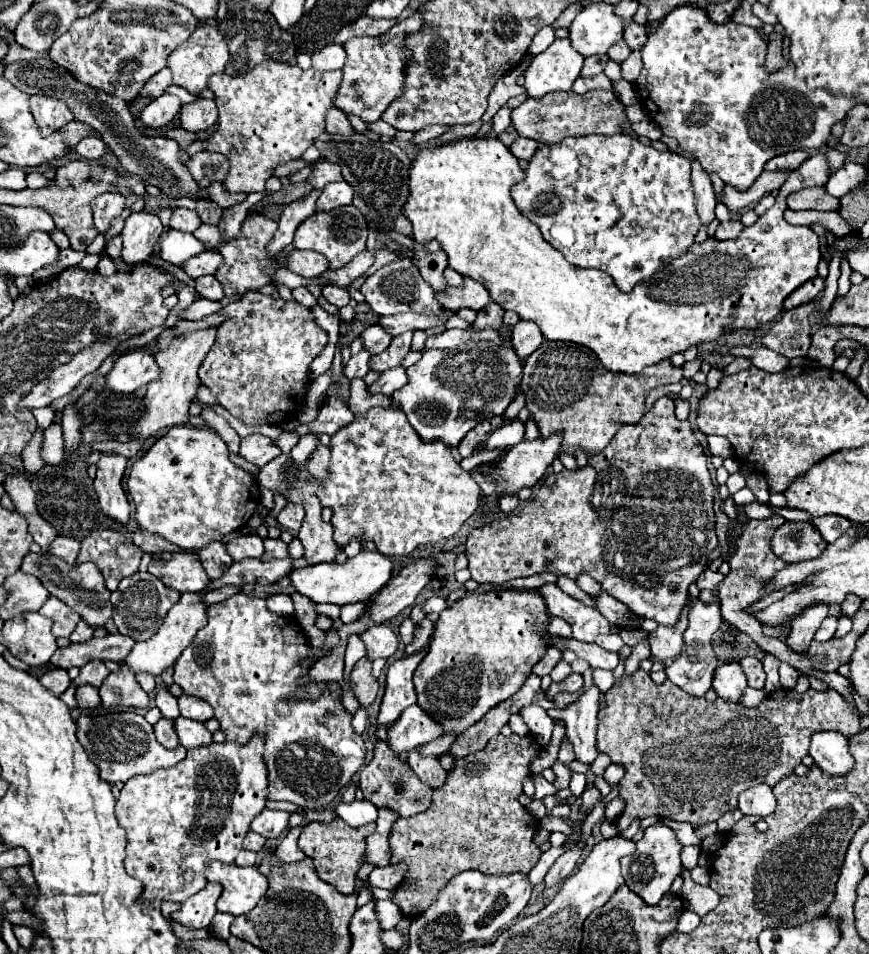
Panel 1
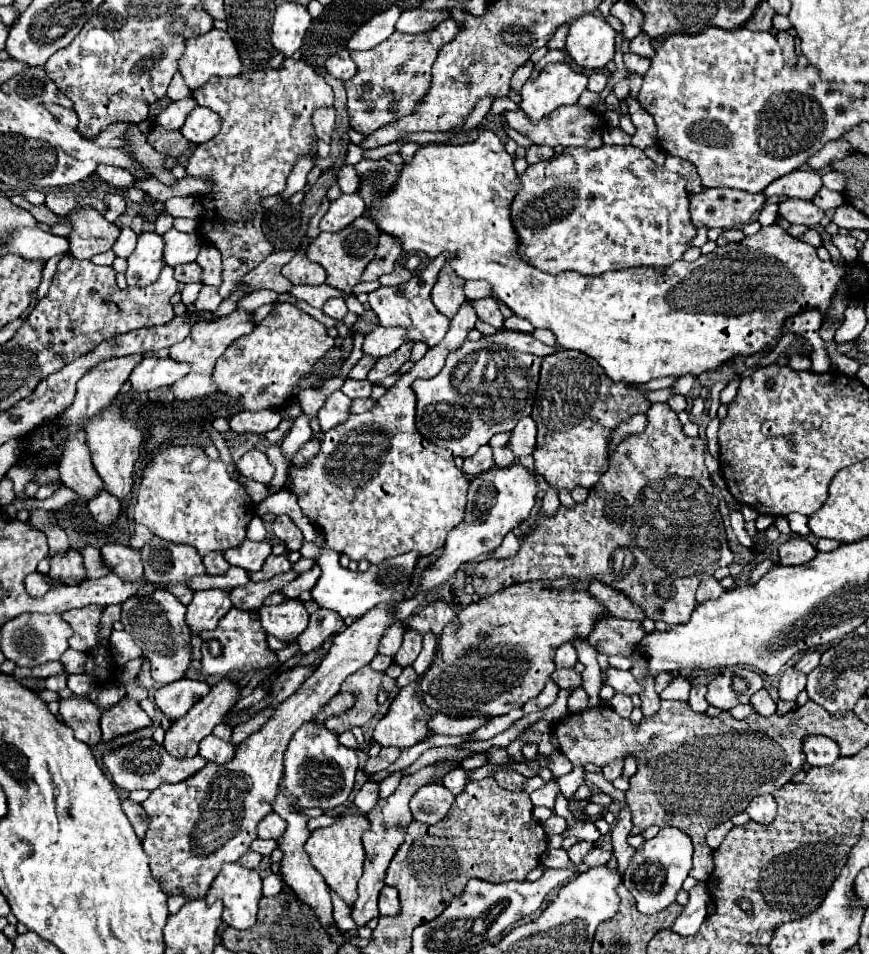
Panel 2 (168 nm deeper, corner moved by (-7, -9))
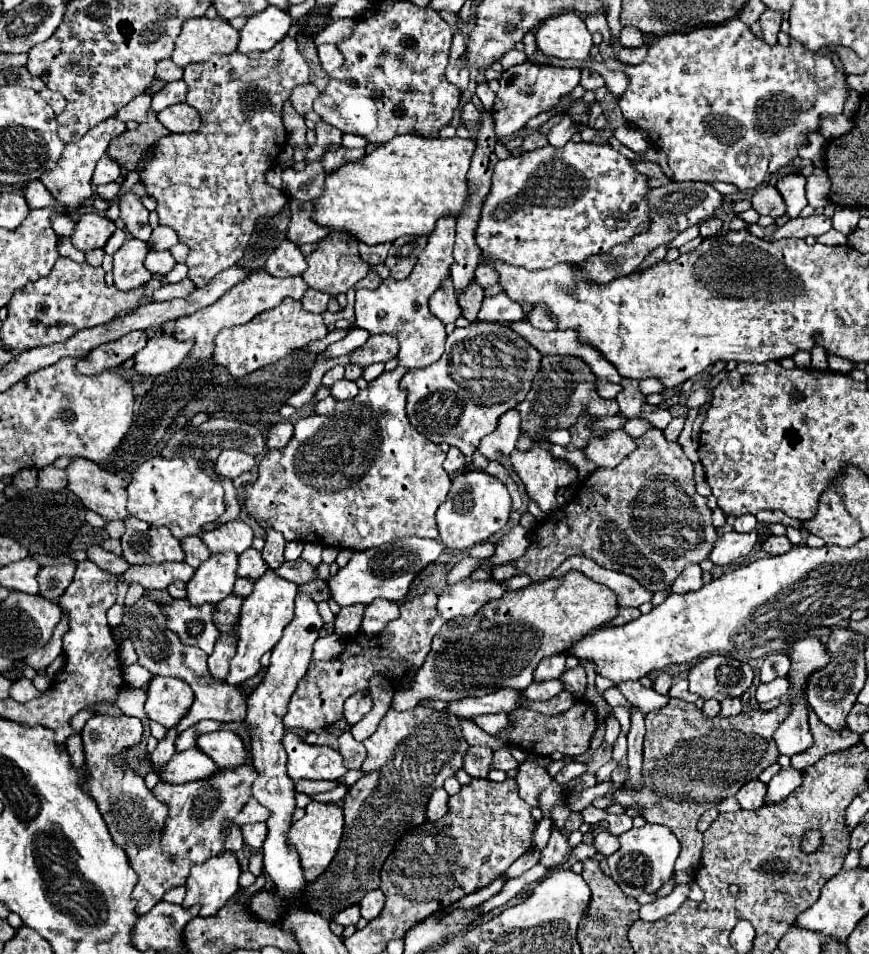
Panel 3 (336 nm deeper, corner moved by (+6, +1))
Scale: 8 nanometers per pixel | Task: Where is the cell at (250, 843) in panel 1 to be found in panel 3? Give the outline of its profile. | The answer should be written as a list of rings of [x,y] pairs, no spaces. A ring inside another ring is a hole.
[[[255,823],[255,825],[245,825],[245,827],[241,827],[241,833],[243,833],[243,839],[245,839],[245,843],[247,843],[249,847],[261,849],[261,845],[263,845],[263,841],[265,841],[267,829],[265,829],[265,823]]]

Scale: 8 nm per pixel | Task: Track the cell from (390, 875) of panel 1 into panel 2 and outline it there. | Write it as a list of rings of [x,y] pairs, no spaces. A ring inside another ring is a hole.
[[[384,887],[380,891],[378,911],[380,911],[382,917],[394,917],[394,915],[398,915],[400,903],[398,903],[398,891],[394,887]]]

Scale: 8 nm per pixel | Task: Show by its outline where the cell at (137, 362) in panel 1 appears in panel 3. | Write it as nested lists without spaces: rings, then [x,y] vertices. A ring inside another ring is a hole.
[[[167,333],[151,335],[147,345],[135,353],[133,369],[139,375],[165,375],[173,371],[193,347],[193,341],[177,341]]]

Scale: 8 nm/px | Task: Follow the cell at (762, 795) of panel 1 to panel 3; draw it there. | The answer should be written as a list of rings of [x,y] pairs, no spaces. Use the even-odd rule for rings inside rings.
[[[759,779],[747,781],[735,795],[735,799],[739,801],[741,809],[759,809],[765,803],[765,793],[767,793],[767,785],[761,783]]]

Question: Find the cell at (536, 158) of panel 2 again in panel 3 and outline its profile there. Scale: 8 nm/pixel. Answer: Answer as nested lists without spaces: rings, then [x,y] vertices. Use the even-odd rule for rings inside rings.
[[[529,133],[529,135],[523,139],[521,149],[523,149],[523,151],[535,151],[535,149],[545,147],[545,145],[549,145],[549,141],[547,141],[547,137],[545,137],[545,135],[539,135],[539,133]]]

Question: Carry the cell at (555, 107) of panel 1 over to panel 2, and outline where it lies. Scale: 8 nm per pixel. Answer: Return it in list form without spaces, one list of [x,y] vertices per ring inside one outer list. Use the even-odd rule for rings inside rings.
[[[568,105],[568,107],[560,107],[558,111],[546,115],[542,119],[542,123],[532,125],[528,121],[528,117],[522,111],[508,111],[506,113],[506,123],[524,133],[530,141],[534,141],[536,145],[550,145],[550,147],[586,147],[586,149],[598,149],[602,147],[602,131],[606,129],[606,121],[604,117],[600,117],[596,111],[592,109],[584,109],[580,105]]]

